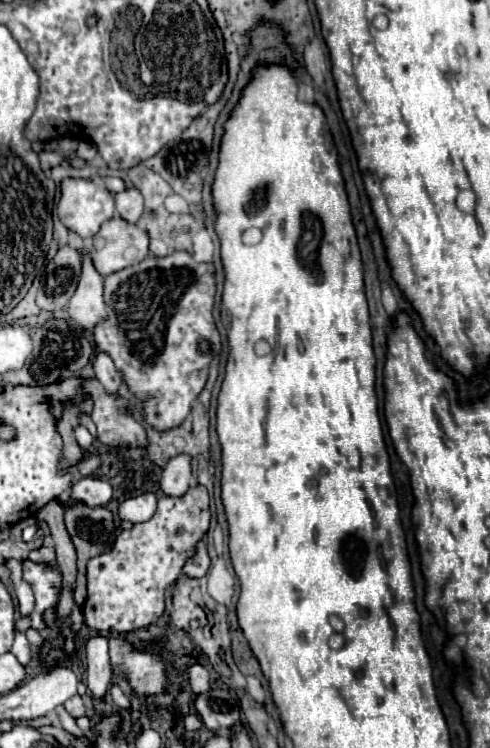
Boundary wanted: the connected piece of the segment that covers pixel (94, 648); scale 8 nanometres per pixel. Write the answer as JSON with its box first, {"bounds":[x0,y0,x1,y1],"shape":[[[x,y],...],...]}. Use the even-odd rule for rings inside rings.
{"bounds":[86,637,112,701],"shape":[[[92,637],[86,643],[86,655],[88,655],[88,671],[86,671],[86,687],[92,693],[92,699],[104,701],[112,669],[110,669],[110,657],[108,657],[108,637]]]}

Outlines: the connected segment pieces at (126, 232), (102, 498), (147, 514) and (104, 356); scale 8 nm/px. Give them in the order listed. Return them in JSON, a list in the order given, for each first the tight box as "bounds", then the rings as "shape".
[{"bounds":[90,217,150,275],"shape":[[[112,217],[90,241],[90,255],[100,275],[110,275],[148,257],[150,237],[136,223]]]},{"bounds":[74,479,112,507],"shape":[[[80,479],[78,483],[74,483],[74,501],[84,503],[88,507],[98,507],[98,505],[106,505],[112,497],[112,487],[102,481],[102,479]]]},{"bounds":[118,493,156,523],"shape":[[[142,493],[138,497],[126,499],[120,509],[118,515],[122,521],[130,521],[130,523],[144,523],[148,519],[152,519],[156,511],[156,495],[154,493]]]},{"bounds":[94,351,120,393],"shape":[[[104,351],[96,353],[94,375],[104,385],[104,389],[108,393],[116,393],[118,391],[118,387],[120,387],[120,375],[118,375],[118,371],[116,371],[116,367],[114,367],[114,363],[112,363],[112,359],[110,359],[108,353],[104,353]]]}]

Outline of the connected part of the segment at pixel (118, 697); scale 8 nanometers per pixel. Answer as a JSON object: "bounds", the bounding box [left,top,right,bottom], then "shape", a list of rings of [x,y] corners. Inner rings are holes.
{"bounds":[110,683,130,709],"shape":[[[114,683],[110,688],[110,694],[113,702],[121,709],[130,709],[130,699],[123,693],[121,688]]]}

